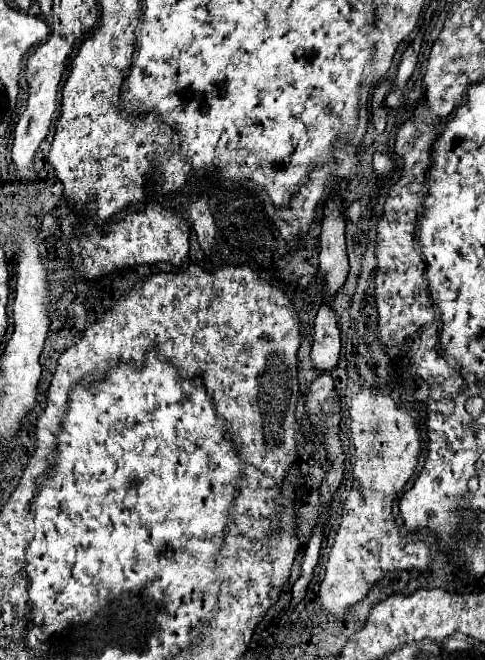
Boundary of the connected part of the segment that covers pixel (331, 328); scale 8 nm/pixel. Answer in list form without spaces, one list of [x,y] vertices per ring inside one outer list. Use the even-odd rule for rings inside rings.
[[[322,305],[314,321],[314,341],[312,341],[312,363],[322,373],[332,373],[340,357],[340,329],[336,317],[328,305]]]

